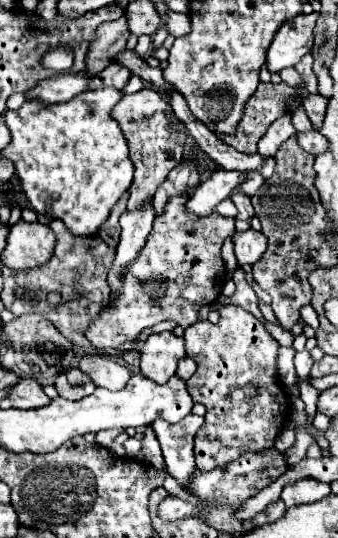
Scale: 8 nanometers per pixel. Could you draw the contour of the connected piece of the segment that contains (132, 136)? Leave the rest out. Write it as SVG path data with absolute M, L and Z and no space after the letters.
M142 88L136 94L124 94L122 100L112 108L112 118L118 120L122 134L128 142L130 150L130 160L136 168L134 182L128 190L128 208L138 208L142 204L150 204L154 198L154 192L158 190L158 184L166 180L170 168L174 164L180 164L182 152L184 152L184 142L188 138L186 130L178 122L174 112L170 110L168 96L160 90L152 88Z

